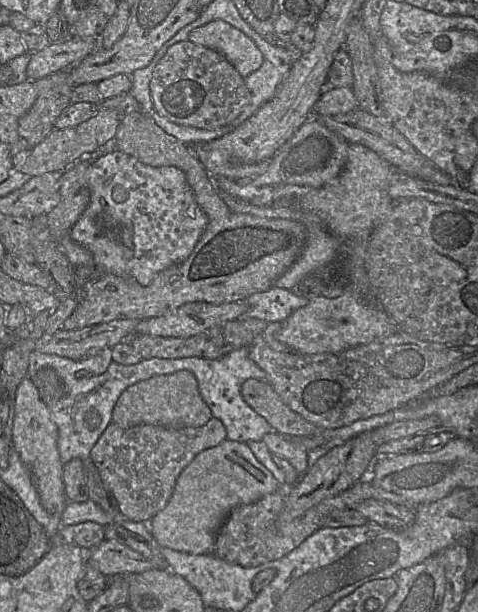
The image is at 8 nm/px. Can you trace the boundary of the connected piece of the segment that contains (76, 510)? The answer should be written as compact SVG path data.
M86 500L84 502L68 502L64 506L63 515L61 517L62 525L75 525L87 521L92 521L102 526L111 524L111 523L120 523L127 521L128 519L120 513L118 508L118 515L113 515L111 517L101 506L93 502L92 500Z

